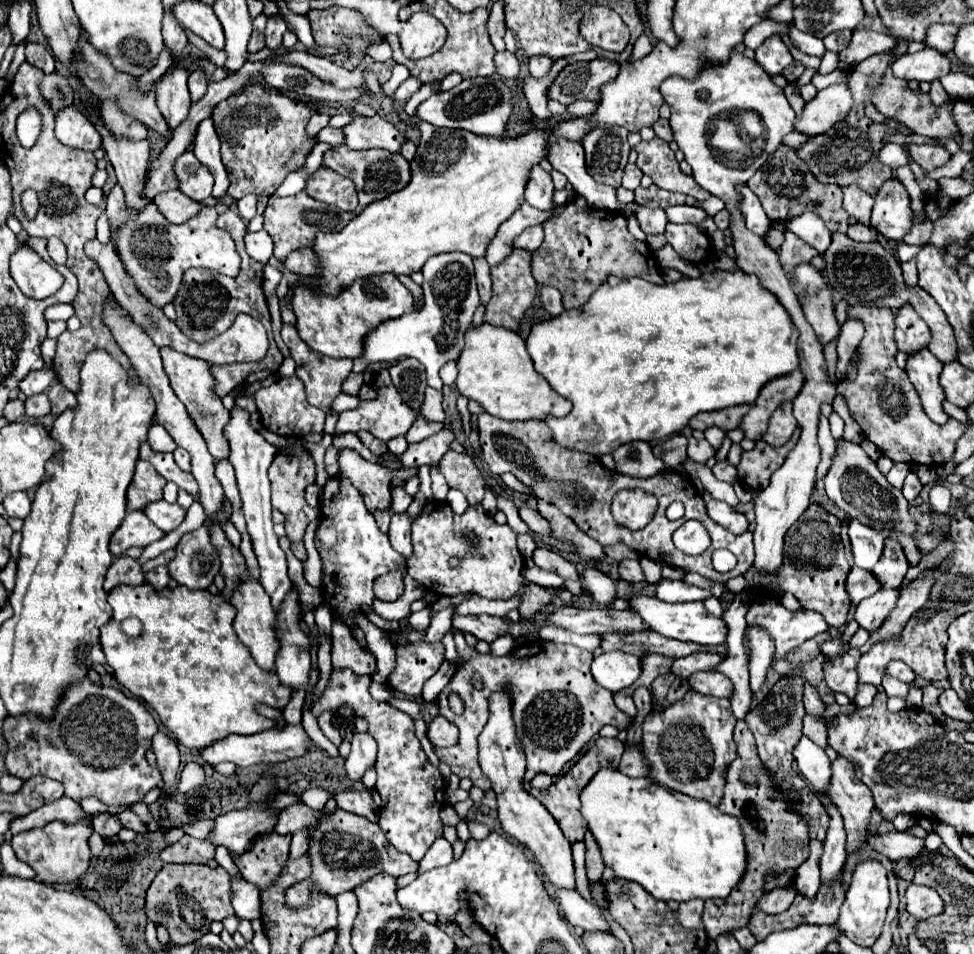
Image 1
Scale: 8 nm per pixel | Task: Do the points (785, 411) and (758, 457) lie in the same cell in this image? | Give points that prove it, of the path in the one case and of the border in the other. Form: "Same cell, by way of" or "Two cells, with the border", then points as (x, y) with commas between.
Two cells, with the border (762, 440), (773, 448), (781, 447), (790, 440), (797, 426)

